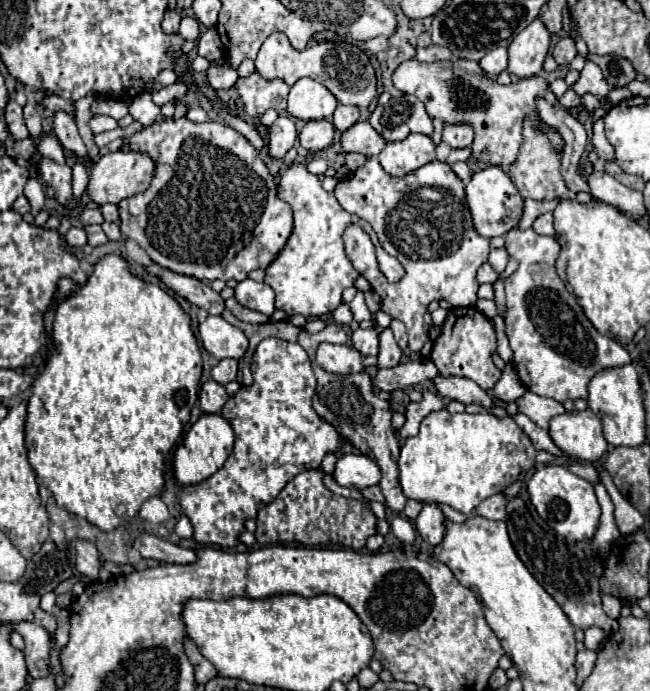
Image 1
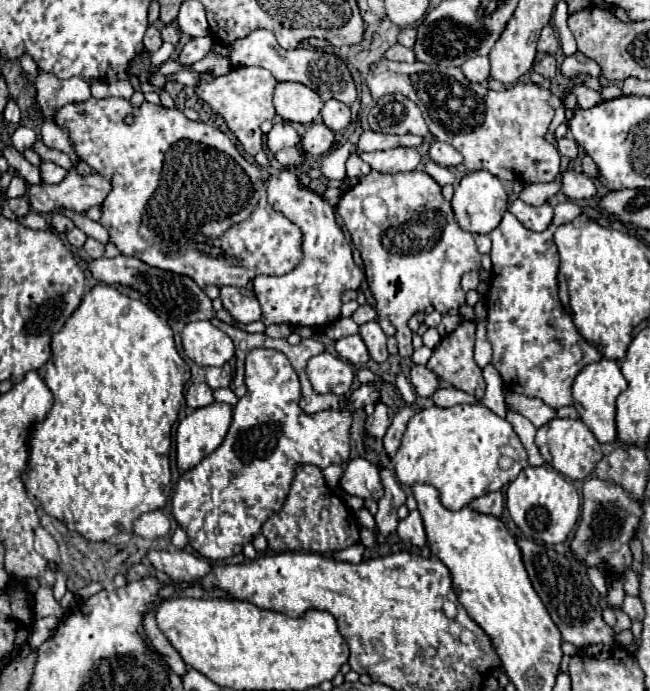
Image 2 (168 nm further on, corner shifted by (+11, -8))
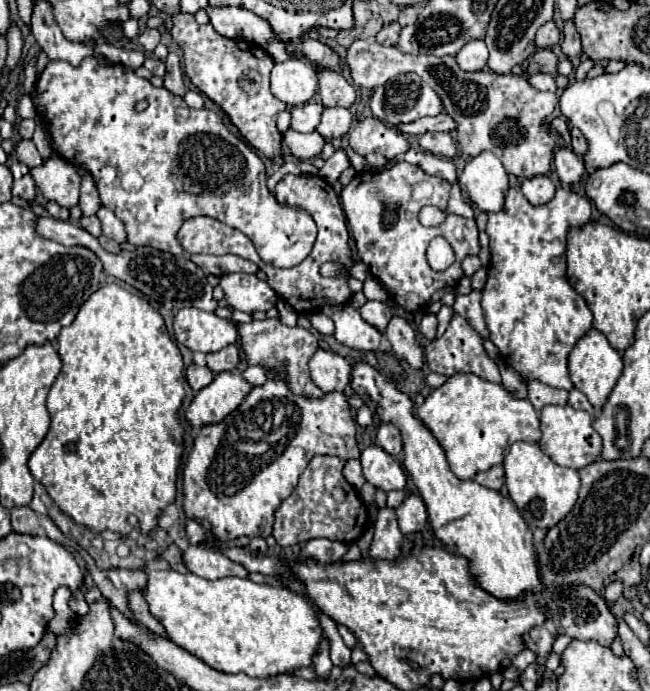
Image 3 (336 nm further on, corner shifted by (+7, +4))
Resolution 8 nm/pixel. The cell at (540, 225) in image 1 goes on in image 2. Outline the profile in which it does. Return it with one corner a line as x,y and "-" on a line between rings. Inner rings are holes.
515,200
511,206
509,206
509,210
519,218
519,222
525,226
525,228
529,228
529,230
535,230
535,232
541,232
541,230
545,230
549,224
551,224
551,220
553,220
553,208
551,208
551,204
541,204
541,206
531,206
531,204
527,204
527,202
523,202
523,200

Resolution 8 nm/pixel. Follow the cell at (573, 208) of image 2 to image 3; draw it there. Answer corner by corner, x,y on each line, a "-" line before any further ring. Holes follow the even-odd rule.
511,188
505,206
489,214
487,234
491,240
489,278
483,288
483,310
491,342
499,348
507,366
517,370
525,380
539,380
547,386
573,390
567,358
575,344
593,328
593,314
585,300
571,288
565,274
565,236
571,226
581,226
591,218
591,202
573,190
559,188
555,198
543,206
531,206
519,188

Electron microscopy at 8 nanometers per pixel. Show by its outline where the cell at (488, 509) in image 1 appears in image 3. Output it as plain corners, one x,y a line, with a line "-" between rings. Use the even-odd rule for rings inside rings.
493,466
489,472
479,472
475,476
475,482
491,488
491,490
501,490
505,484
505,474
503,474
503,466

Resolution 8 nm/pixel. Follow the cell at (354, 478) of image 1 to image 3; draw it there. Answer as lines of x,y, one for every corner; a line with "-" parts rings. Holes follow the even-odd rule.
369,446
361,452
361,466
363,476
367,482
371,482
375,488
381,488
385,492
391,490
403,490
405,488
405,474
399,466
399,462
387,454
379,446

